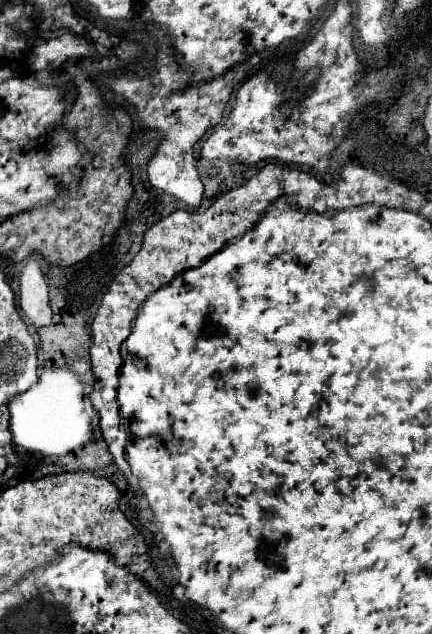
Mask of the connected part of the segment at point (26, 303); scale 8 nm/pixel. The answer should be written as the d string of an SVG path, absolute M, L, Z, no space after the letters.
M27 260L21 276L19 276L19 306L25 316L39 328L51 322L51 308L49 308L49 290L39 268L37 260Z

